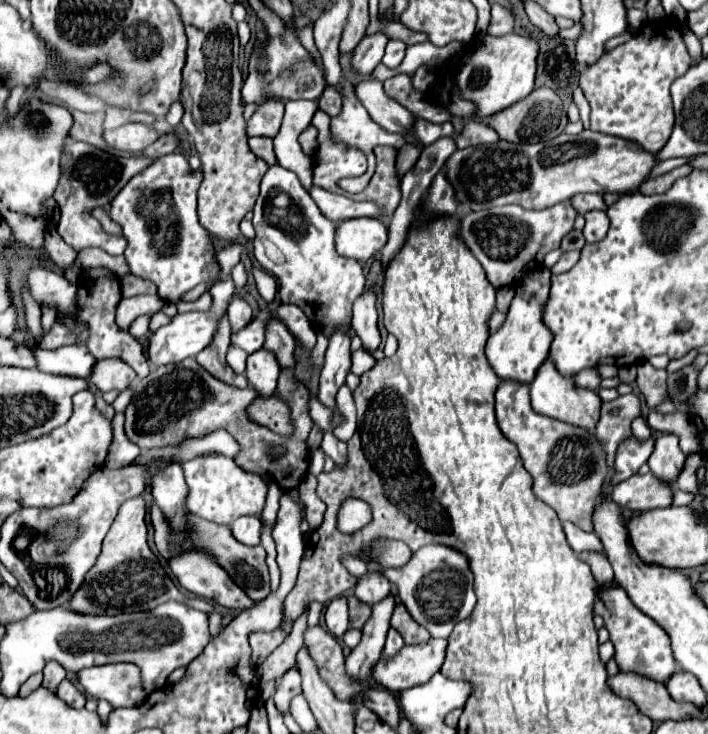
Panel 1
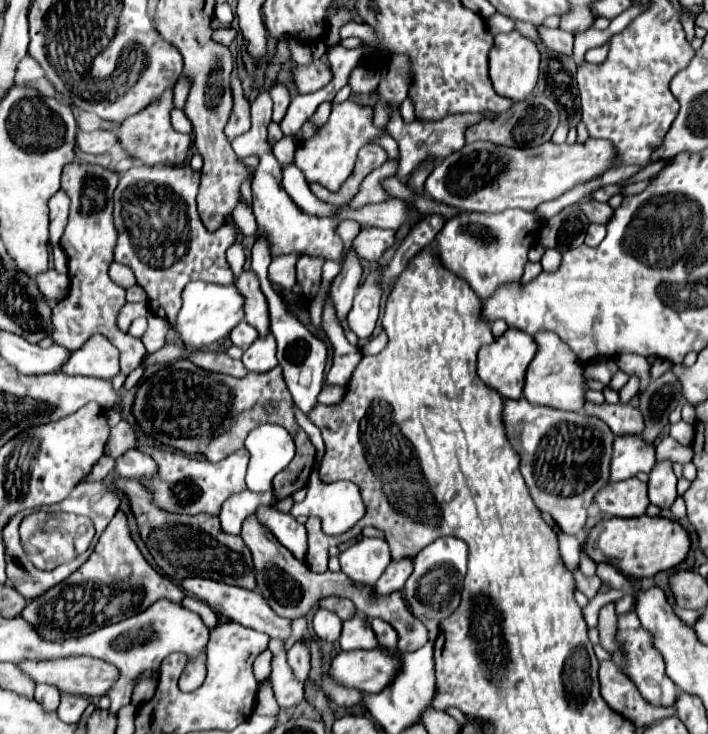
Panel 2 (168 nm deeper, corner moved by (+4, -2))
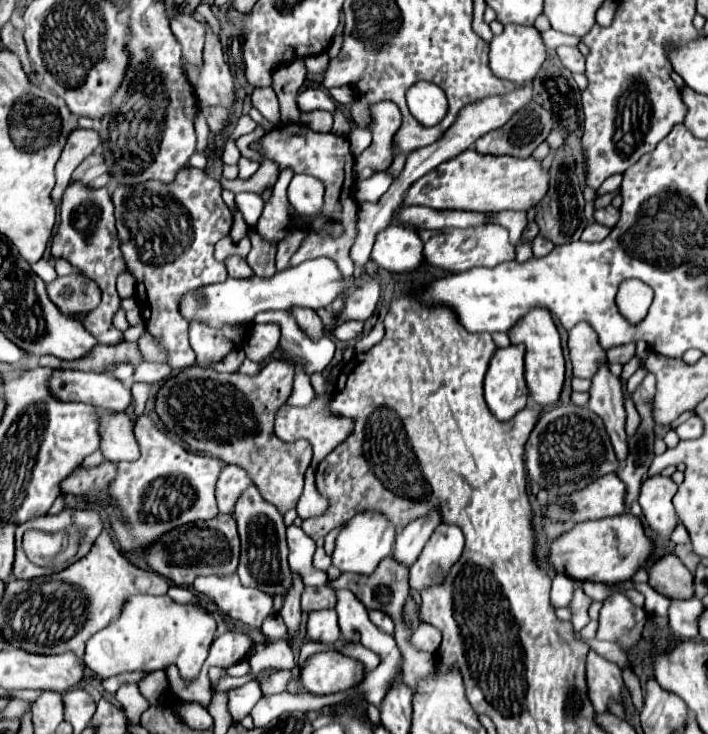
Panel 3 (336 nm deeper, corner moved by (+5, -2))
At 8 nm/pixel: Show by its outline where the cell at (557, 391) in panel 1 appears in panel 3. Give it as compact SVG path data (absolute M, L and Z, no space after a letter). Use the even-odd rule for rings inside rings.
M532 310L528 312L510 332L512 344L520 340L526 346L526 384L528 384L528 396L538 406L552 406L560 400L562 386L564 386L564 372L566 372L566 360L560 344L560 334L556 330L556 324L548 310Z

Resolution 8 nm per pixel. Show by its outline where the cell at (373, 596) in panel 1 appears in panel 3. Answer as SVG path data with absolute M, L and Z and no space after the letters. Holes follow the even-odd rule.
M364 512L356 514L348 526L338 534L336 548L332 554L332 564L340 572L356 572L356 574L372 574L382 558L386 558L392 552L392 544L396 540L396 528L376 512Z

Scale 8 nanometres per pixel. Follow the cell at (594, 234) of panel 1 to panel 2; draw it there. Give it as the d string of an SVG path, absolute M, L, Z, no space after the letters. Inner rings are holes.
M591 224L589 230L587 230L587 236L585 236L585 244L591 246L591 248L595 248L605 238L605 234L607 234L607 230L605 230L603 224Z

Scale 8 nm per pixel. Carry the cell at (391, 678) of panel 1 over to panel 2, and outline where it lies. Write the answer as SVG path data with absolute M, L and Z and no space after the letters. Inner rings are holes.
M353 650L339 652L327 670L329 678L347 688L357 688L365 694L375 694L391 684L399 668L399 660L383 650Z

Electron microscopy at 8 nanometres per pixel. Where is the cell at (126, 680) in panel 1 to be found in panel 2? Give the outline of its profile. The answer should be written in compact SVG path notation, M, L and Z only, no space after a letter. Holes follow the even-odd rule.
M67 656L67 658L57 658L57 660L23 660L17 666L35 684L51 684L51 686L57 686L61 692L77 694L77 696L85 694L89 698L105 696L117 678L117 672L111 664L99 658L91 658L91 656Z

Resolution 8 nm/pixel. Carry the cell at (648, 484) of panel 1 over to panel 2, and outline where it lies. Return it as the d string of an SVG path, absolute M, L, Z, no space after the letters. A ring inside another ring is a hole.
M627 478L621 482L609 482L603 490L595 494L599 510L607 516L635 518L645 514L647 502L647 484L639 478Z

